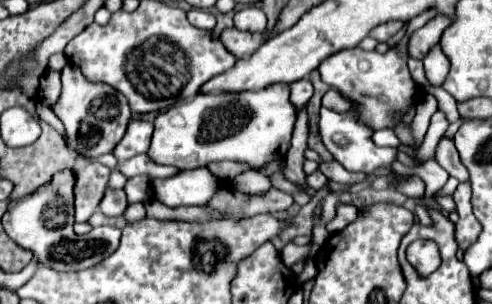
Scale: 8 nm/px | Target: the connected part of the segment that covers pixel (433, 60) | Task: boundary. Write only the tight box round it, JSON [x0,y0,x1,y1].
[424,46,450,86]

